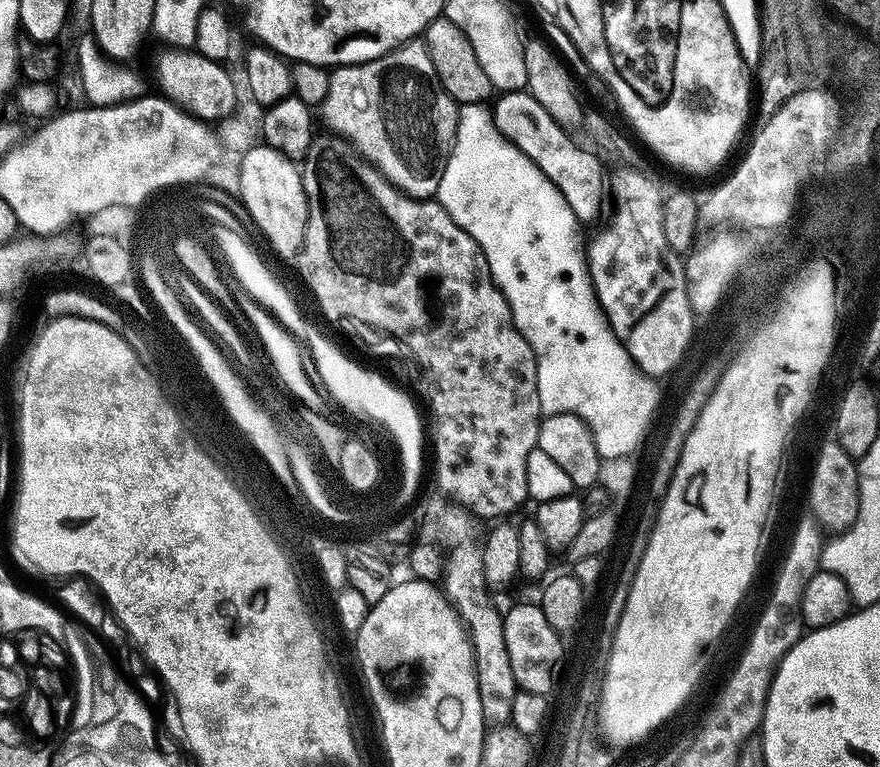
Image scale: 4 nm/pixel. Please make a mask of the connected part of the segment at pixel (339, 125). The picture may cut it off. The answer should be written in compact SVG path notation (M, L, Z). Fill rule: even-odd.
M423 39L409 40L365 64L346 64L331 69L328 89L318 111L324 115L325 126L349 140L360 151L357 153L378 169L398 192L414 200L435 197L456 141L460 113L458 104L439 81Z

